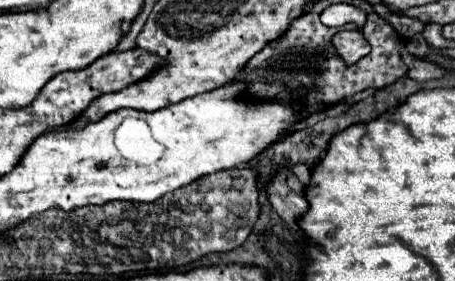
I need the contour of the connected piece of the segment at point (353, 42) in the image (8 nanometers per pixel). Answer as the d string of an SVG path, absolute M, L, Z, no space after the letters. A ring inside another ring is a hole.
M361 28L333 34L331 44L333 44L333 48L335 48L335 54L337 54L339 58L343 58L343 62L345 62L347 66L359 62L361 58L365 58L365 56L371 52L371 46L369 46L369 42L363 38Z

